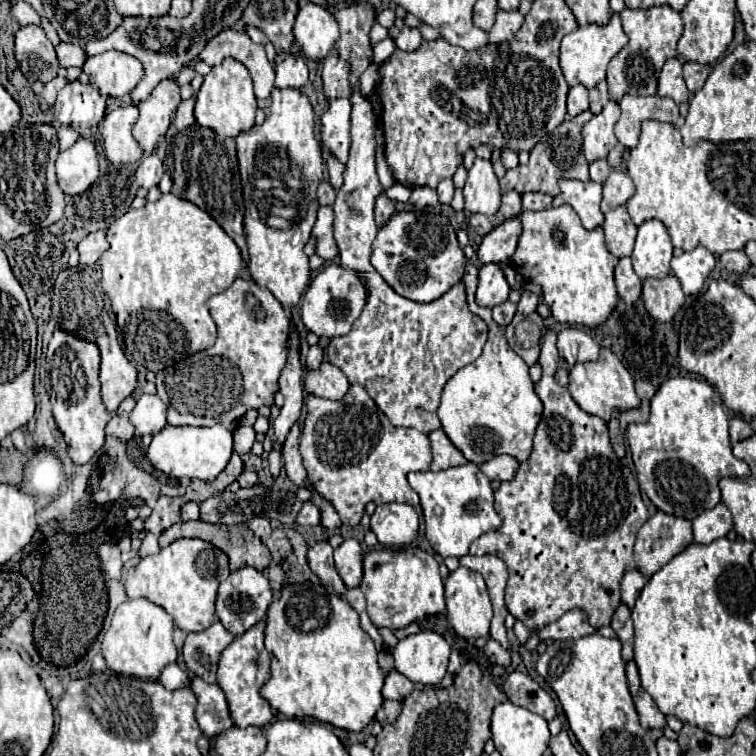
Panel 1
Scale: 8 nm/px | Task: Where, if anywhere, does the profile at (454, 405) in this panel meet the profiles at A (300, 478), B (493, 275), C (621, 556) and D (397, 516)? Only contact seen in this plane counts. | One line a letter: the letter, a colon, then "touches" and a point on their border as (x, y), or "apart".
A: apart
B: touches (481, 305)
C: touches (538, 422)
D: apart

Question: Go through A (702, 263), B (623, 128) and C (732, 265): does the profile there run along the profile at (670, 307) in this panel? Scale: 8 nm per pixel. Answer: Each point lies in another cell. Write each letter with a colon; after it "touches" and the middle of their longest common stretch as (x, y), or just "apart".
A: touches (680, 284)
B: apart
C: apart

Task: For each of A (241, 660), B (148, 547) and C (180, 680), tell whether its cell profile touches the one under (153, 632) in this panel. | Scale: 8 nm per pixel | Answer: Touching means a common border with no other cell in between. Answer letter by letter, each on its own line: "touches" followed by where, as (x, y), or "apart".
A: apart
B: apart
C: touches (165, 667)

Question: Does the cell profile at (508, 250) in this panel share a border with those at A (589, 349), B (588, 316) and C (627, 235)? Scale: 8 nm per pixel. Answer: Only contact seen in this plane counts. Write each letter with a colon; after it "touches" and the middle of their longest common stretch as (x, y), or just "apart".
A: apart
B: touches (517, 239)
C: apart

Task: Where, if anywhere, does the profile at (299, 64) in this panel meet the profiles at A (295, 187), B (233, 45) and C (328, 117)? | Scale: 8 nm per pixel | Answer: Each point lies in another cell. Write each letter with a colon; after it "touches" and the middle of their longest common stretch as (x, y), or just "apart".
A: touches (286, 88)
B: touches (273, 75)
C: apart

